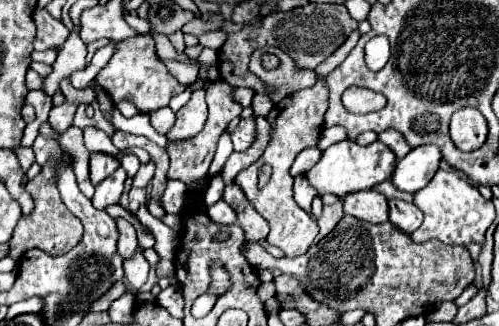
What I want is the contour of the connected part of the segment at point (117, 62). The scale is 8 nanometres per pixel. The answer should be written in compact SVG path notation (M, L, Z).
M137 35L133 39L119 41L115 55L99 71L97 83L111 95L111 99L115 103L121 101L121 99L129 99L129 101L133 101L137 105L137 109L141 113L149 113L149 99L153 99L151 107L157 109L157 107L167 105L167 99L171 99L173 95L177 95L177 93L181 93L185 89L185 85L181 85L167 71L167 67L159 61L157 53L155 53L155 41L149 35Z

